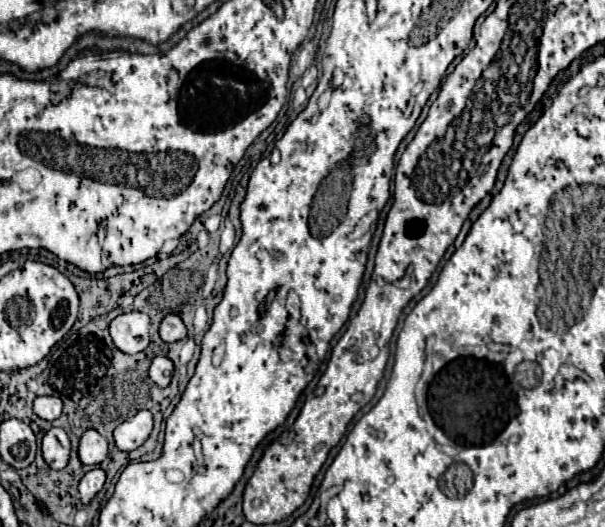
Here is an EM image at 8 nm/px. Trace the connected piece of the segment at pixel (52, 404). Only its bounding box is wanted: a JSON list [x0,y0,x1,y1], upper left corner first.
[33,395,63,421]

